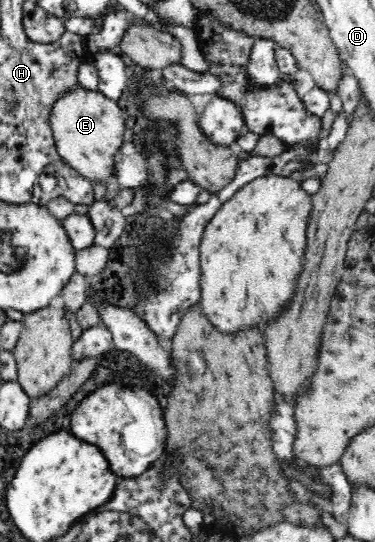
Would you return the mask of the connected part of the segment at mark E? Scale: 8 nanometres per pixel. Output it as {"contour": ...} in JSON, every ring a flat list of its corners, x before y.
{"contour":[[78,86,54,104,49,116,58,156,82,178,93,185,106,186,115,180,114,154,126,141,125,118,118,103,106,98,99,90,87,91]]}

